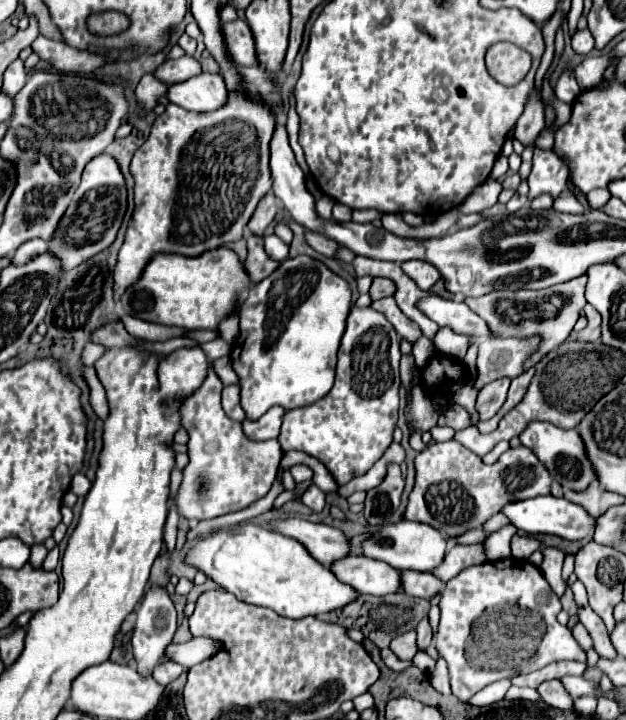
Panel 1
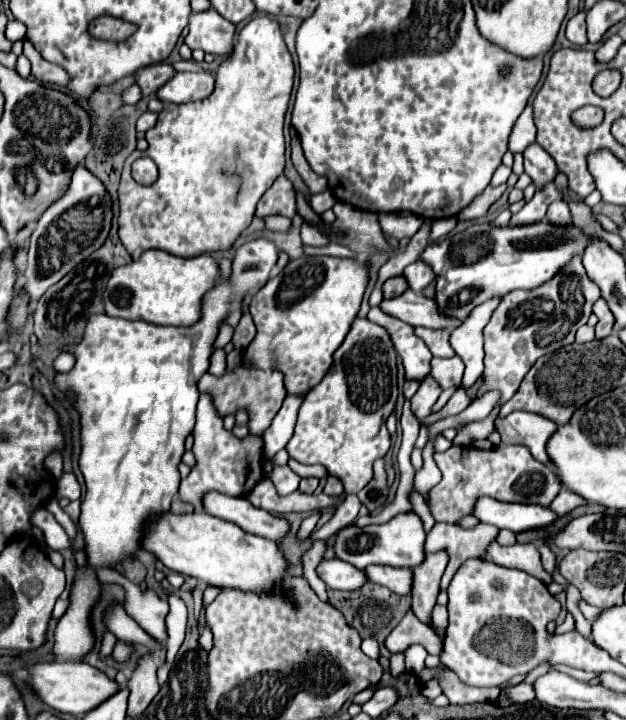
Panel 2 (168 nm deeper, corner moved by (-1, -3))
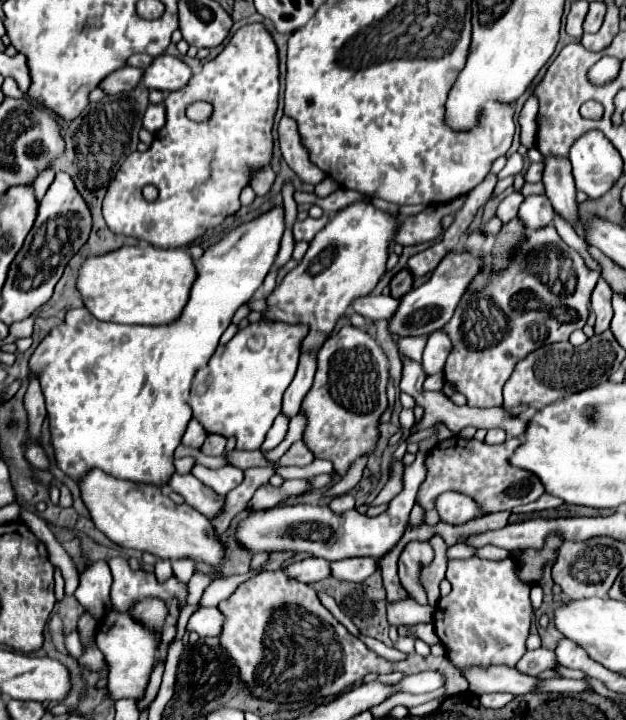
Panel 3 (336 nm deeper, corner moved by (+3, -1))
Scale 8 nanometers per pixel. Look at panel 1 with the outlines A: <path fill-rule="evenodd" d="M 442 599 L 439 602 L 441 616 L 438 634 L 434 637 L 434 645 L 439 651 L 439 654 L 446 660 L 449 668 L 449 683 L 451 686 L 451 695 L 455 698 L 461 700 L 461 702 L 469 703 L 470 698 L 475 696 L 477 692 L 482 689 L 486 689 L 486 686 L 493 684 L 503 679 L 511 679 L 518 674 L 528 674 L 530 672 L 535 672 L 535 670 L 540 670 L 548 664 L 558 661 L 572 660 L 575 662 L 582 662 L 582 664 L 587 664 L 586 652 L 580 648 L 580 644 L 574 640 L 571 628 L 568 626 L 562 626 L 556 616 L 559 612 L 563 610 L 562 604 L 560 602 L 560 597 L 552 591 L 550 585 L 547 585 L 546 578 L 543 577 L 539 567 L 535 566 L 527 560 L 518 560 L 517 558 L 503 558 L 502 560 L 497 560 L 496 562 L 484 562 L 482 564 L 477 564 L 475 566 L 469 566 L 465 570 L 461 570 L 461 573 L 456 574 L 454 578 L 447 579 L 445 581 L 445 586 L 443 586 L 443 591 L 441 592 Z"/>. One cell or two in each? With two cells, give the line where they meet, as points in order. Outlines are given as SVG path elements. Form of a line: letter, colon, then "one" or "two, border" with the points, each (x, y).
A: one

